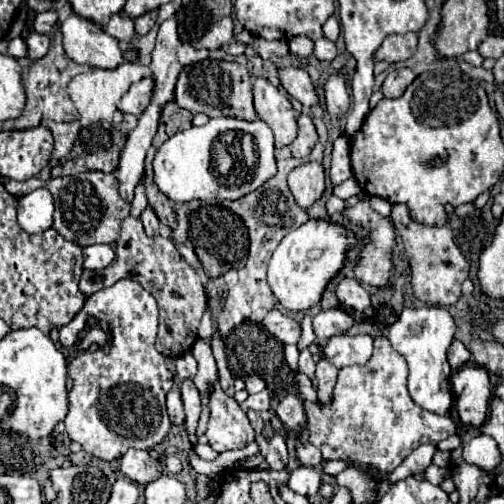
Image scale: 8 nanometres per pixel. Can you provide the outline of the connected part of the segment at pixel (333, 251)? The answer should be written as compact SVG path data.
M327 219L307 221L295 231L287 233L269 261L269 287L281 307L289 311L307 311L321 301L321 293L329 279L343 267L347 247L355 245L357 239L347 233L345 227L335 225Z

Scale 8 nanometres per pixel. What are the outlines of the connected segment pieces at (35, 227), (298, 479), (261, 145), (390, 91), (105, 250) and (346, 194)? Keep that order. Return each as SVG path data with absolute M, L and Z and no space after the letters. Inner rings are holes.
M41 187L21 197L17 205L17 219L27 233L43 233L45 229L49 229L53 225L51 193L45 187Z
M297 467L295 471L291 471L291 477L289 477L289 489L299 493L299 495L305 495L305 497L313 497L319 487L321 487L321 477L327 475L323 469L317 469L317 467Z
M217 117L203 127L191 127L167 139L155 155L153 171L157 187L175 203L187 203L193 199L241 199L277 173L273 131L261 119L249 123L233 117ZM217 141L223 141L225 153L215 149Z
M399 67L395 71L391 71L383 83L383 95L385 97L401 97L403 91L407 89L407 85L415 79L415 71L407 69L407 67Z
M111 245L83 247L83 261L85 261L85 269L89 269L89 271L109 267L113 261L113 249L111 249Z
M349 177L347 181L343 181L341 185L337 185L335 189L333 189L333 193L339 197L339 199L349 199L349 197L353 197L353 195L359 195L361 193L361 187L357 185L357 181L353 179L353 177Z

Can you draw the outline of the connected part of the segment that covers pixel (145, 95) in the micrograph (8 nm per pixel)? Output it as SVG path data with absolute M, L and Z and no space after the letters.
M141 79L137 83L131 85L131 89L121 97L121 101L117 103L117 109L121 113L131 113L131 115L141 115L145 111L145 107L149 105L149 97L153 93L153 79Z

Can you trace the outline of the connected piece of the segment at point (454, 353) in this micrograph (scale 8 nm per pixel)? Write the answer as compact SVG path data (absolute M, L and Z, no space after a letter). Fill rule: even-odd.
M453 341L451 343L451 347L449 347L449 353L447 353L447 359L449 359L449 365L453 367L453 369L461 369L467 361L469 361L469 357L471 357L471 353L467 351L467 347L461 343L461 341Z

